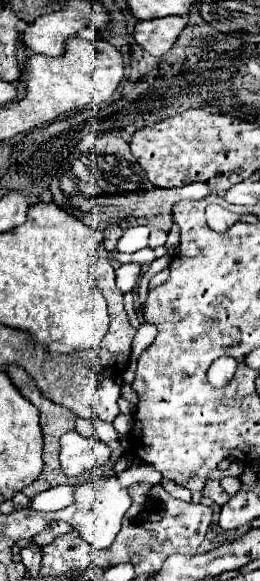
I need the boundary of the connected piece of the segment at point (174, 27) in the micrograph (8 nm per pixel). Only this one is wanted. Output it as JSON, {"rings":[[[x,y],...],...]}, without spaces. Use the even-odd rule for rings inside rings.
{"rings":[[[167,16],[155,20],[141,20],[135,26],[135,40],[153,56],[167,54],[187,26],[183,16]]]}

